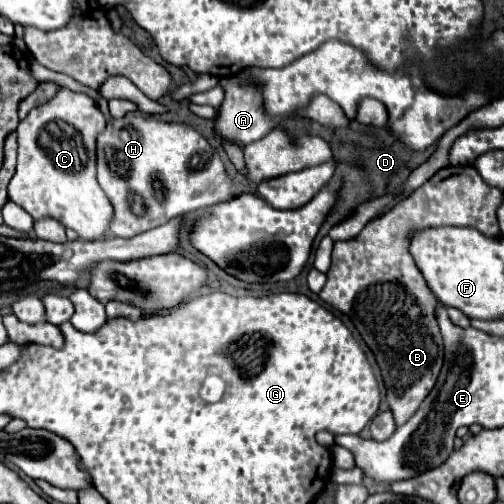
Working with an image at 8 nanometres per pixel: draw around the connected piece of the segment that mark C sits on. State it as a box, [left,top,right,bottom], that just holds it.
[8,87,112,241]

